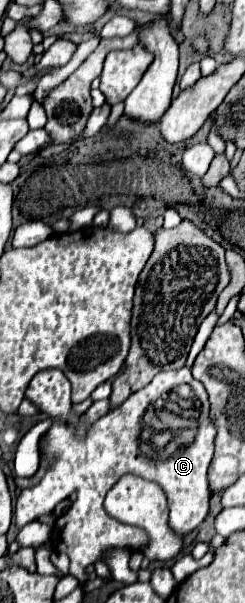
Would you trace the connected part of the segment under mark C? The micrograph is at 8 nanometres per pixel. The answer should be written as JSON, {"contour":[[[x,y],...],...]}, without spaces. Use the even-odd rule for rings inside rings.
{"contour":[[[184,366],[180,370],[162,371],[156,375],[156,378],[142,390],[138,390],[134,396],[130,396],[124,404],[120,404],[118,408],[110,410],[106,416],[98,418],[96,422],[92,422],[90,426],[86,426],[86,434],[84,438],[80,438],[76,434],[76,428],[78,428],[78,420],[80,416],[74,416],[72,414],[72,404],[70,404],[70,388],[68,388],[68,378],[60,372],[60,370],[42,370],[38,372],[32,382],[28,384],[26,388],[26,394],[24,398],[28,398],[42,414],[46,414],[46,418],[52,420],[52,426],[48,430],[48,440],[46,440],[46,456],[52,456],[54,458],[54,466],[44,474],[44,478],[36,484],[36,486],[30,486],[30,488],[23,489],[18,496],[18,506],[16,506],[16,526],[22,528],[31,521],[38,519],[43,515],[53,512],[55,506],[58,504],[58,500],[62,498],[70,498],[72,494],[76,494],[76,500],[71,504],[69,509],[63,513],[56,520],[54,524],[54,534],[52,534],[52,546],[58,550],[58,552],[66,552],[68,558],[72,560],[72,568],[70,568],[70,574],[80,582],[84,584],[86,582],[86,566],[88,564],[94,564],[94,562],[100,562],[104,560],[104,556],[108,554],[108,550],[114,550],[114,548],[122,548],[122,550],[128,550],[128,552],[138,552],[138,550],[144,550],[146,544],[149,541],[149,536],[144,530],[136,526],[126,526],[118,520],[114,520],[112,516],[108,516],[104,512],[104,496],[106,492],[118,482],[118,478],[122,474],[136,474],[136,476],[142,476],[146,480],[154,480],[162,486],[162,490],[166,492],[168,496],[168,504],[170,504],[170,528],[180,534],[180,536],[186,536],[190,534],[194,528],[198,528],[204,518],[208,516],[208,510],[210,510],[210,486],[208,486],[208,466],[212,462],[212,456],[214,456],[214,438],[216,438],[216,426],[214,422],[210,420],[210,404],[208,404],[208,394],[204,390],[204,386],[193,380],[191,370]],[[178,384],[194,384],[192,390],[190,386],[178,386],[178,390],[172,390],[174,385]],[[164,394],[164,400],[162,400],[162,408],[164,410],[164,428],[160,426],[160,430],[154,430],[154,432],[160,432],[160,436],[142,436],[142,418],[144,413],[148,410],[150,403],[154,402],[154,398],[160,398]],[[142,438],[148,442],[148,444],[154,444],[154,456],[148,454],[148,444],[142,442]]]}

